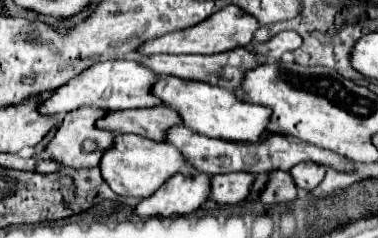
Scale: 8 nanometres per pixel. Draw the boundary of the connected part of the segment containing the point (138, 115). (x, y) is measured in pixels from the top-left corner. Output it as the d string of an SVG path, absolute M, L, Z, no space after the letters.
M158 105L150 109L112 111L108 117L98 121L98 127L114 133L142 135L160 143L160 141L166 141L166 131L180 123L182 123L182 117L172 107Z

